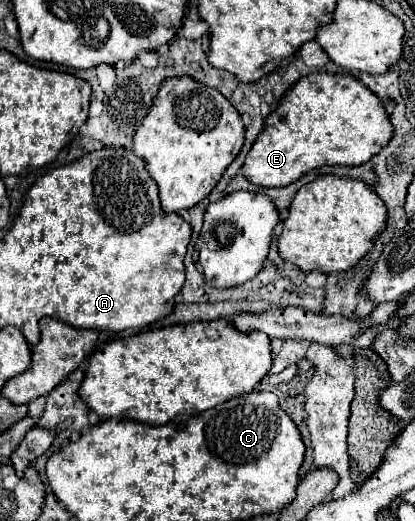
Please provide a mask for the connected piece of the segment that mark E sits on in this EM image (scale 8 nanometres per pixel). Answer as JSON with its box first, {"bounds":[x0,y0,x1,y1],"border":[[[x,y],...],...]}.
{"bounds":[243,73,393,187],"border":[[[311,73],[299,79],[283,97],[283,103],[265,119],[265,129],[259,133],[251,151],[247,153],[243,175],[261,187],[285,187],[295,183],[305,173],[325,165],[363,165],[377,155],[393,137],[393,125],[381,99],[373,95],[361,81],[343,73]]]}

